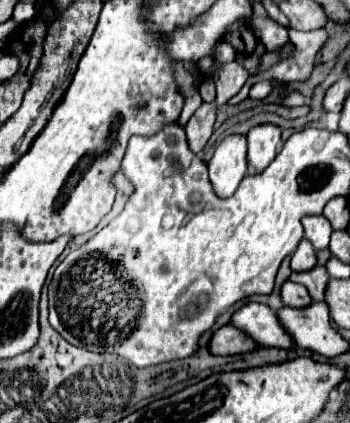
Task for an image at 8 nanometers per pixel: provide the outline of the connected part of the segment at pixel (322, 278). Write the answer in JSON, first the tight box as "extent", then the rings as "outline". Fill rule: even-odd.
{"extent":[290,266,328,300],"outline":[[[314,266],[322,270],[306,270],[306,272],[292,272],[290,280],[308,288],[312,300],[324,300],[324,286],[328,282],[328,272],[324,266]]]}

